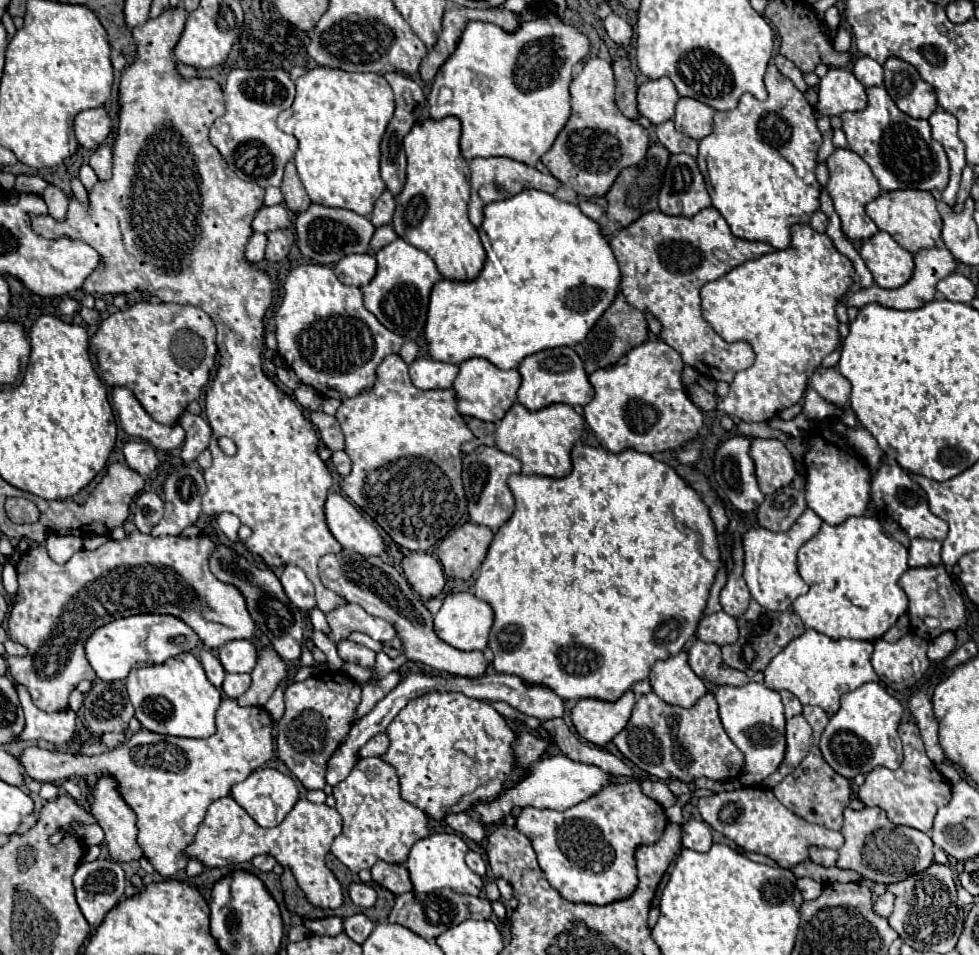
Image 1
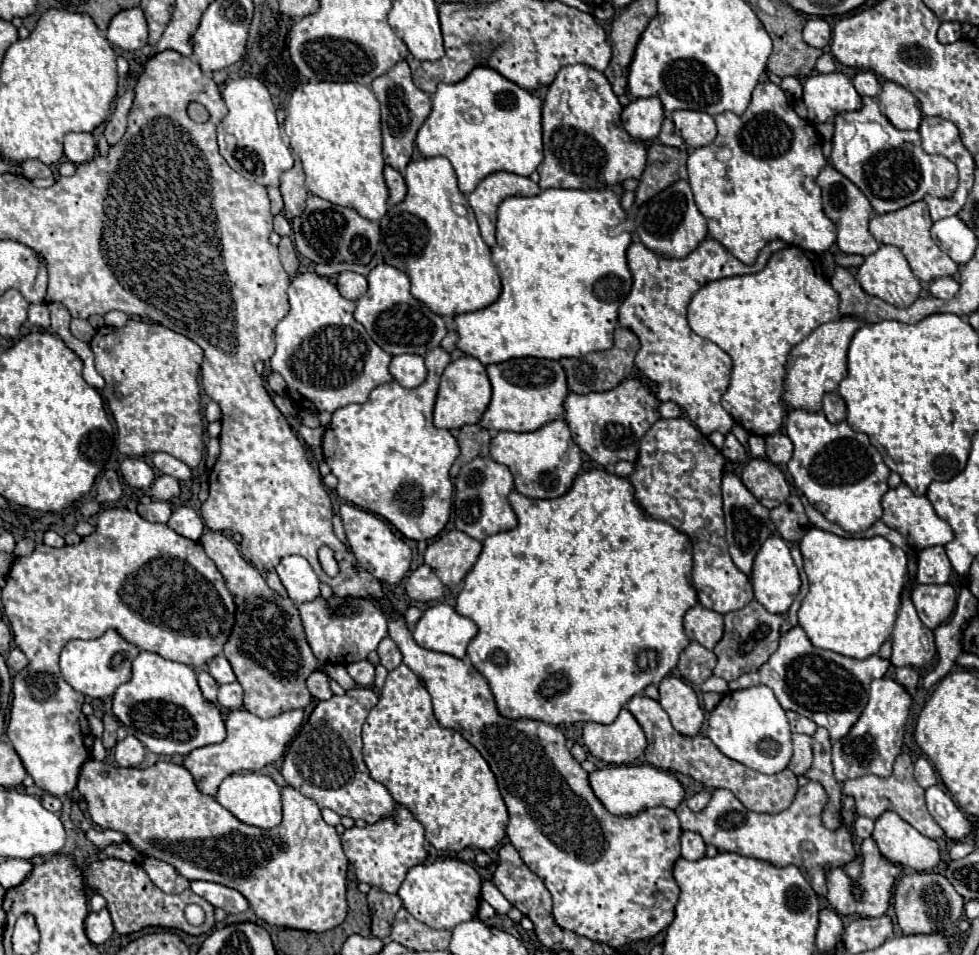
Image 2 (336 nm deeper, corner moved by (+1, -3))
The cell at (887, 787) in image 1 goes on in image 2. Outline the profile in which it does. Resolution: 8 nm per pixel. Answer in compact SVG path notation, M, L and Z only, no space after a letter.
M898 755L896 763L894 763L894 773L888 779L882 779L882 777L876 777L876 775L858 777L858 779L852 779L852 781L844 783L844 793L854 797L858 815L878 819L884 811L894 811L904 821L908 821L918 833L922 833L922 835L926 835L930 839L940 839L944 835L944 831L934 821L934 817L928 813L926 799L924 799L924 789L916 783L912 771L914 771L914 767L912 767L910 757L908 755Z

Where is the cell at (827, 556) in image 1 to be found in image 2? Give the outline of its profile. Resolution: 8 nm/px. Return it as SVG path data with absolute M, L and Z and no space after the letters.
M816 527L802 537L800 551L804 557L804 571L810 581L810 591L798 609L798 623L806 631L812 645L852 659L866 659L878 653L880 645L890 637L898 617L900 593L906 581L906 553L880 535L870 539L854 539L838 537Z

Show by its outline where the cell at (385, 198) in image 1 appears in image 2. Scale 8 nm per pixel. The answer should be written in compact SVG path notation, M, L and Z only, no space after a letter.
M384 167L384 179L386 179L386 187L388 187L388 205L396 205L404 199L406 195L406 183L404 183L404 177L394 171L392 167Z

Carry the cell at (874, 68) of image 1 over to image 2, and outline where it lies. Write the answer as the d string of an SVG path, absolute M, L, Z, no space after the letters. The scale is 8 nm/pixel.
M858 71L856 75L854 75L854 79L852 79L852 83L854 83L854 87L856 87L856 91L864 97L864 95L870 95L870 97L874 97L874 95L878 95L880 93L880 81L878 81L878 77L872 73L872 71Z

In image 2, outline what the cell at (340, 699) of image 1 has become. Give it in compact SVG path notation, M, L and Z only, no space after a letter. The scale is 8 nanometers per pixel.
M368 687L350 689L344 695L332 695L328 701L318 701L298 737L290 743L280 769L286 783L304 797L314 799L320 809L328 807L338 815L364 819L366 823L376 823L380 817L392 815L394 811L392 795L384 785L372 781L362 761L360 731L376 701L376 691Z

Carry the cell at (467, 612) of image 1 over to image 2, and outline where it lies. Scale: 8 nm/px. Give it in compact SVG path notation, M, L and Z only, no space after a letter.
M436 603L434 607L426 609L416 623L414 641L424 649L464 659L466 647L476 637L476 633L478 627L472 619L462 617L446 603Z

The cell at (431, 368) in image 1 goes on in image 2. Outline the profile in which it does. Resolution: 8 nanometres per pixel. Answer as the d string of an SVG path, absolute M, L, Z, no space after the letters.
M396 355L390 363L390 373L394 375L394 381L398 381L402 387L418 387L426 381L428 369L424 365L424 357L420 355Z

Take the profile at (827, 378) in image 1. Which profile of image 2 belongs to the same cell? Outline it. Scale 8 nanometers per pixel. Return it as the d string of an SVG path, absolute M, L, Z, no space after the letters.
M826 393L824 395L822 411L828 417L828 421L832 421L832 423L838 423L838 421L846 419L846 403L838 393Z

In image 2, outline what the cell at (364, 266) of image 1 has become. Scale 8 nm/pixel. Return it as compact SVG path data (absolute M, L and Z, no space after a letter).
M342 271L342 273L338 275L336 287L338 287L338 291L340 291L342 297L354 299L354 301L356 301L358 297L362 297L362 295L366 293L368 281L366 281L366 277L360 275L360 273L354 273L354 271Z

